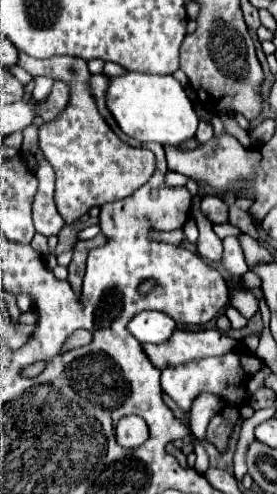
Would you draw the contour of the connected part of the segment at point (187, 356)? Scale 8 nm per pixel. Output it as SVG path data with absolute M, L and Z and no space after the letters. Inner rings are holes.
M217 329L205 331L175 331L171 341L163 345L143 345L149 361L157 369L175 367L189 363L193 359L205 359L215 355L225 355L239 347L239 343Z

